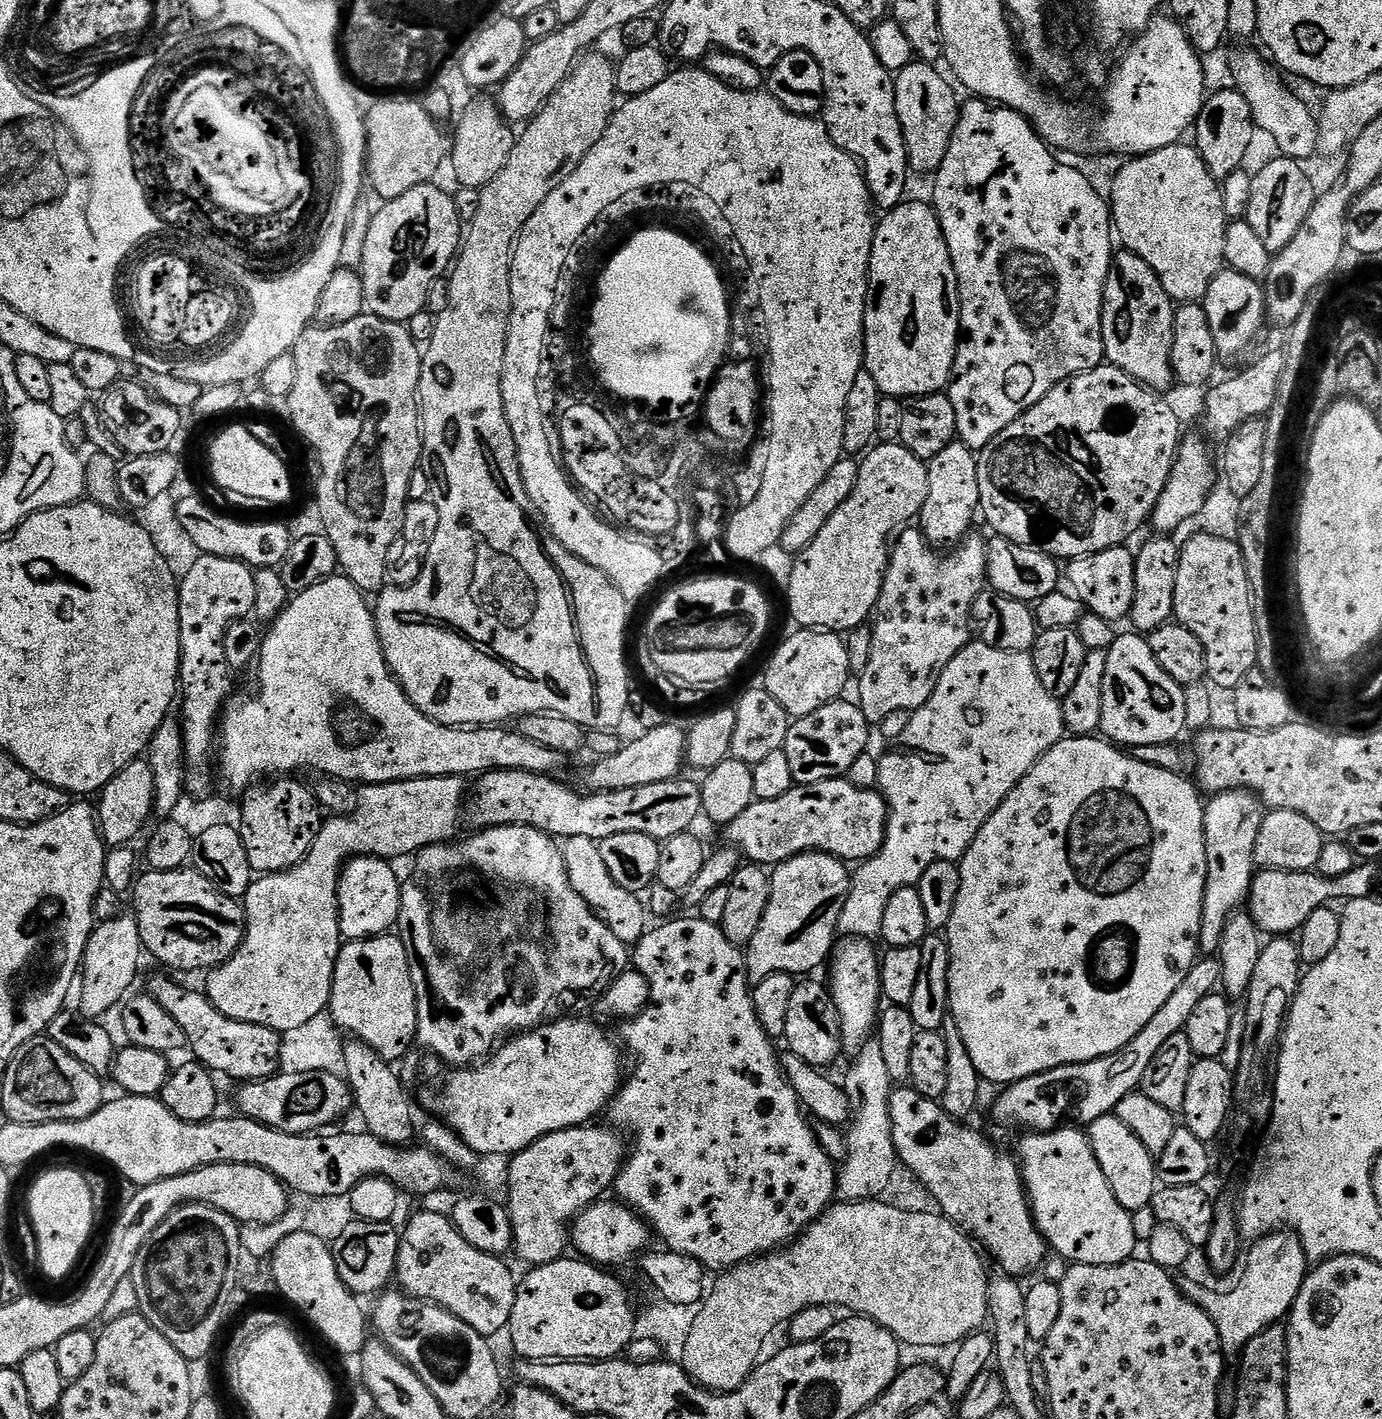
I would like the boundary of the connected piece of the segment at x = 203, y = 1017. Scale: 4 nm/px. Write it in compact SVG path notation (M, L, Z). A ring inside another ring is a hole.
M168 976L150 977L146 992L160 1003L162 1010L166 1010L174 1022L178 1022L178 1026L182 1026L190 1052L209 1072L221 1077L229 1076L235 1082L269 1080L277 1075L281 1033L266 1026L226 1018L208 1001L203 991L191 992Z

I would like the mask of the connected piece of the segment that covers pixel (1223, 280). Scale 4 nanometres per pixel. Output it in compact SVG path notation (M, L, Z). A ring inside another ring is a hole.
M1221 270L1206 290L1202 301L1206 318L1210 318L1210 334L1214 334L1217 357L1240 356L1256 340L1260 327L1266 324L1264 289L1246 274Z

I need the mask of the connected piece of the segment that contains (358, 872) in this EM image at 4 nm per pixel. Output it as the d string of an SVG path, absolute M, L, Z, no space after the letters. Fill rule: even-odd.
M358 856L344 865L340 874L338 906L340 935L345 941L365 940L391 933L400 913L402 880L396 877L393 865L378 856Z

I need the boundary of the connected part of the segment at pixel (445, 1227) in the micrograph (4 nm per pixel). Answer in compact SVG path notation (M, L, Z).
M416 1212L400 1232L394 1280L407 1295L437 1304L462 1318L480 1336L493 1338L507 1329L510 1314L514 1314L518 1276L504 1263L501 1257L482 1254L470 1246L445 1213Z

